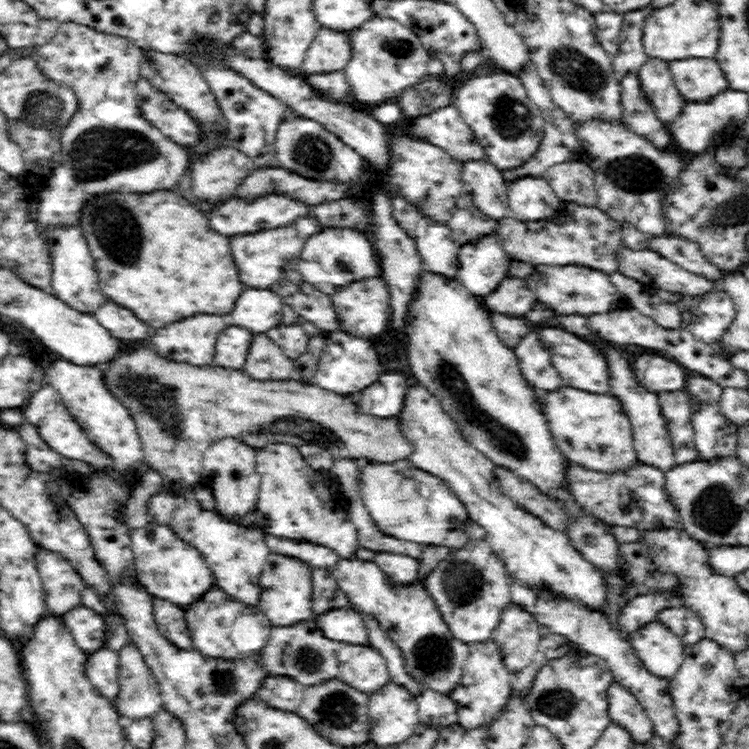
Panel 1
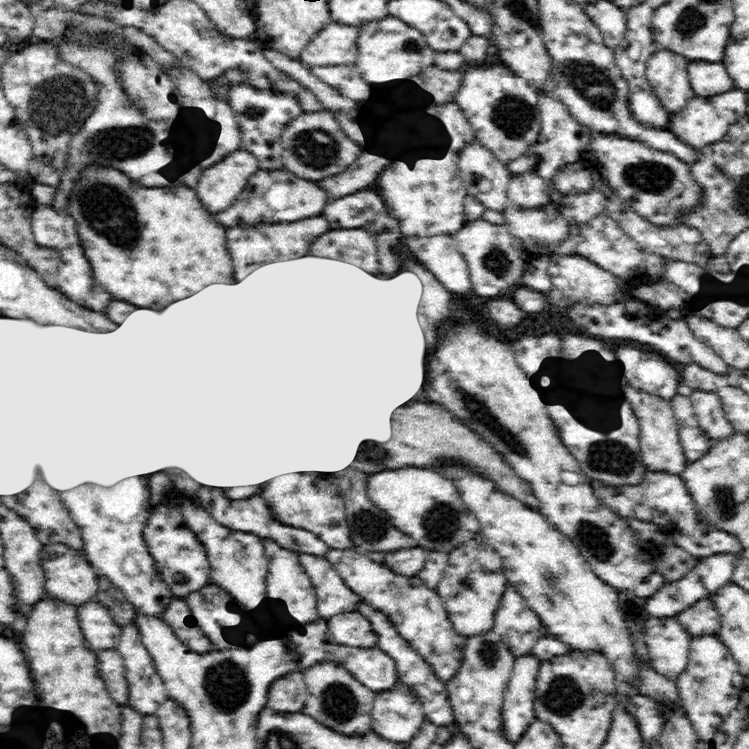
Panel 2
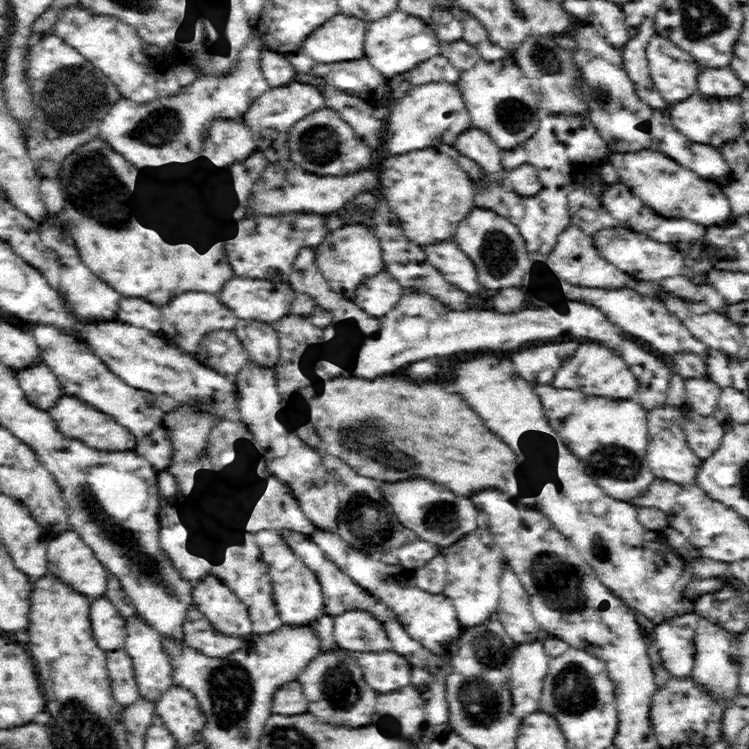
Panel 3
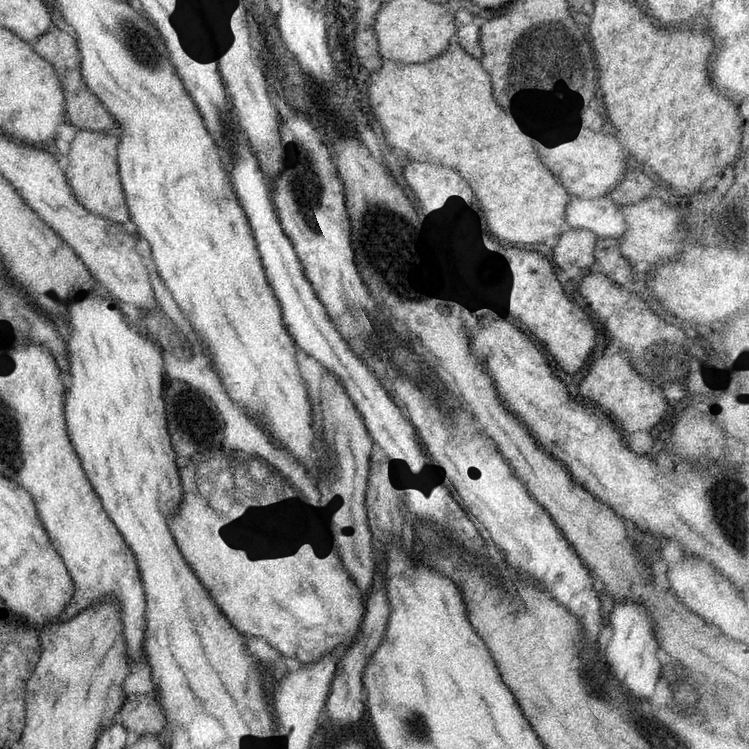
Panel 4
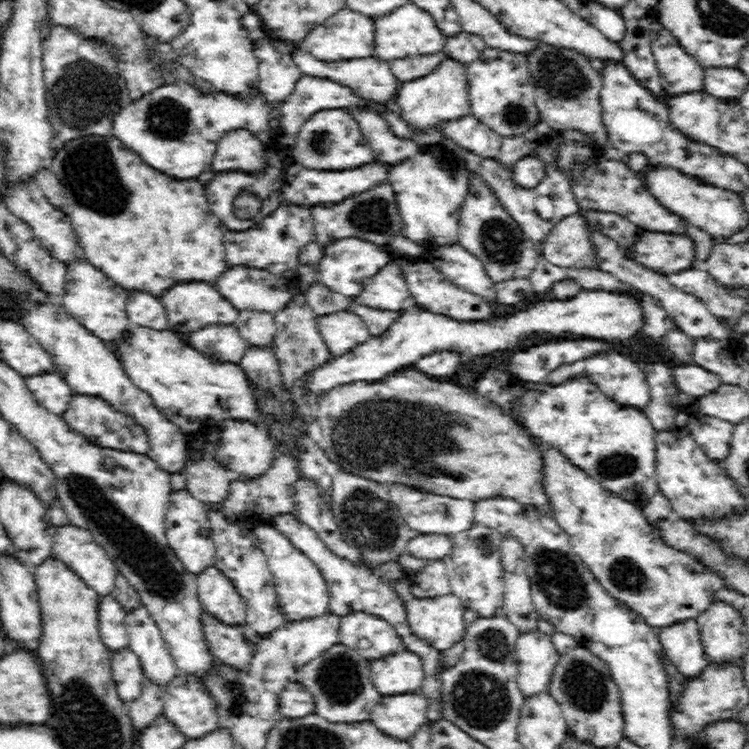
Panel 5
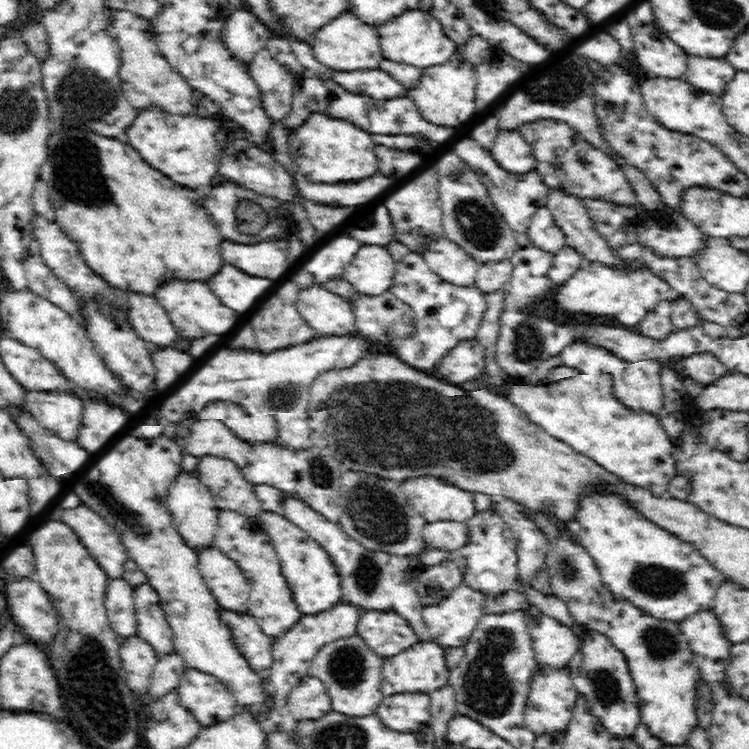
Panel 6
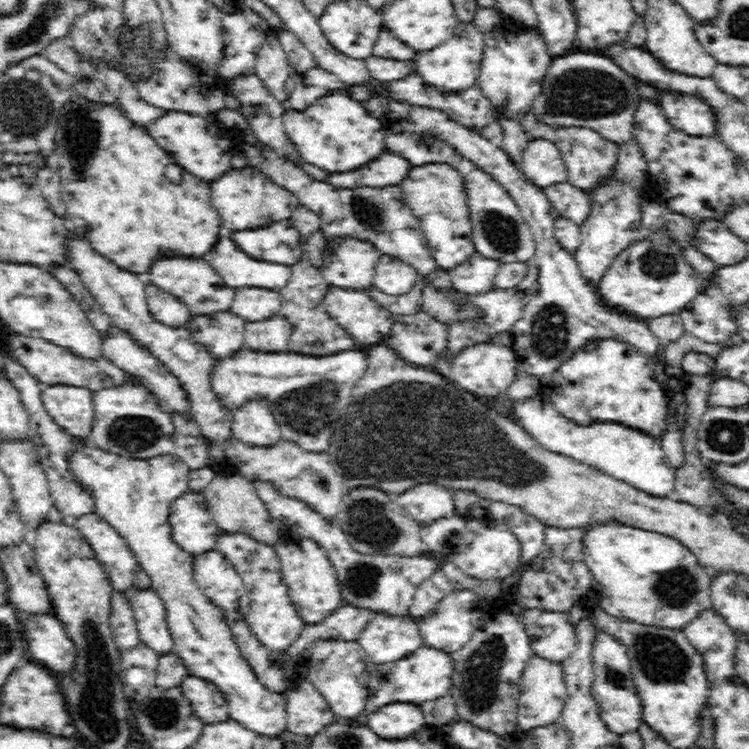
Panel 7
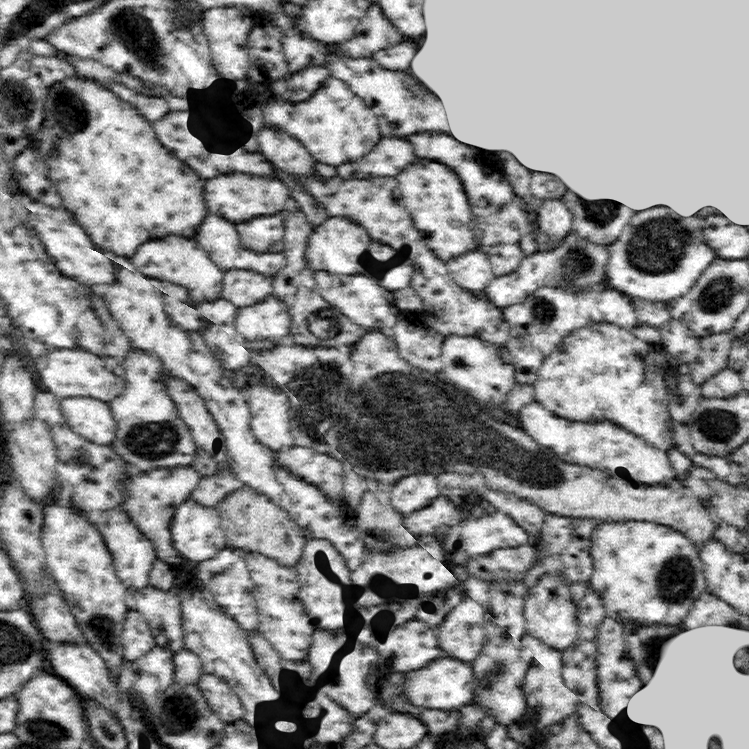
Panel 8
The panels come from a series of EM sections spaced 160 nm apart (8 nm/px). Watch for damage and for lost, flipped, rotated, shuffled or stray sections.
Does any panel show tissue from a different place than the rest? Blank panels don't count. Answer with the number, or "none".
4

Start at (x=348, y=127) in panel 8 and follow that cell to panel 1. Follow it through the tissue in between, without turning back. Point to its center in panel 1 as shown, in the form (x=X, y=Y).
(x=304, y=147)

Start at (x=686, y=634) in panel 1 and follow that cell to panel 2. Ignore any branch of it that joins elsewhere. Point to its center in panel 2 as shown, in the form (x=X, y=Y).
(x=704, y=619)

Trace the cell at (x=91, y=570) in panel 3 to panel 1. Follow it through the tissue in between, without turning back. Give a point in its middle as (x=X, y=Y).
(x=63, y=586)

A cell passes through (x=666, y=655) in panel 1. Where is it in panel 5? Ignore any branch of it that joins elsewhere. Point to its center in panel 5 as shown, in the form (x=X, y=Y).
(x=683, y=644)

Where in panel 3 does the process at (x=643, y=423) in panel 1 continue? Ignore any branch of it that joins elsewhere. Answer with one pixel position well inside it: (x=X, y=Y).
(x=671, y=460)

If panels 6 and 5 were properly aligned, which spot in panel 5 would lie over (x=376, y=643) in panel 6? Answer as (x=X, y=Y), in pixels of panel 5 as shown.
(x=368, y=649)

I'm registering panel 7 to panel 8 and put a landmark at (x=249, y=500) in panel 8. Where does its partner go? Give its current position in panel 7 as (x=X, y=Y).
(x=240, y=492)

